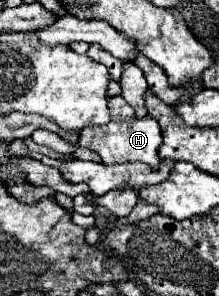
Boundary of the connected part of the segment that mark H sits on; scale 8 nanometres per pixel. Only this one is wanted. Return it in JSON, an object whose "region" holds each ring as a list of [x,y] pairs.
{"region":[[[121,95],[109,97],[109,111],[111,111],[111,121],[107,125],[99,125],[99,127],[93,127],[93,129],[83,129],[81,135],[79,135],[79,145],[99,153],[103,165],[145,163],[151,169],[157,169],[161,165],[159,147],[163,143],[159,123],[151,117],[137,119],[135,111],[125,103],[125,99]]]}

